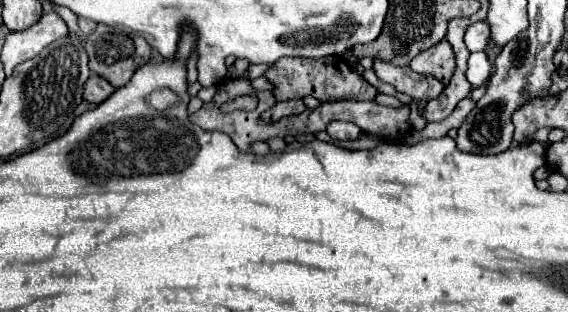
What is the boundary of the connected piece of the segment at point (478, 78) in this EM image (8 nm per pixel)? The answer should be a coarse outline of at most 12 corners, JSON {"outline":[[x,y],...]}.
{"outline":[[470,53],[466,77],[474,87],[486,85],[486,53]]}

